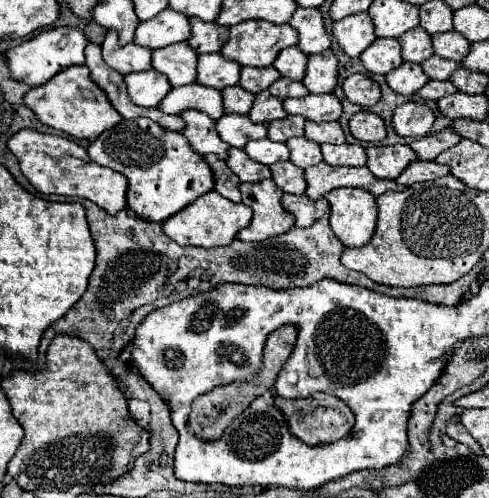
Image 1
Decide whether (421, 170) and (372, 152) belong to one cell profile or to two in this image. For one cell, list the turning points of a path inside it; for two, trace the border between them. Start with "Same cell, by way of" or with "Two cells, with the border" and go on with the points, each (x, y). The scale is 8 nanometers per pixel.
Two cells, with the border (396, 180), (409, 166), (409, 163), (417, 159)

